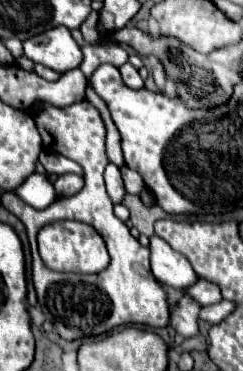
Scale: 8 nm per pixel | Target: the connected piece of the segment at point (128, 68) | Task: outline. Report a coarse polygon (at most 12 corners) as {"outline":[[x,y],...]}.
{"outline":[[129,62],[121,76],[129,88],[143,88],[143,78]]}

